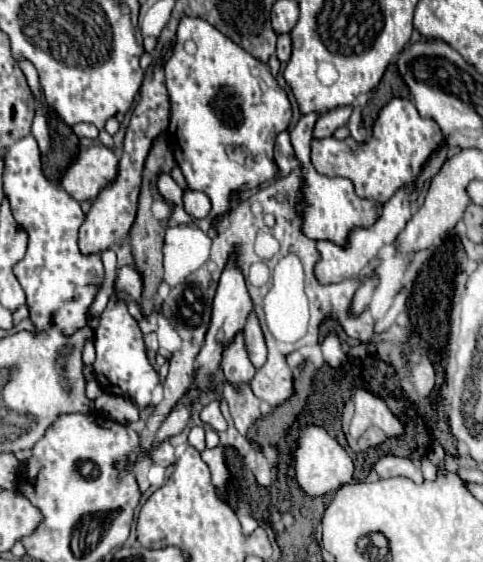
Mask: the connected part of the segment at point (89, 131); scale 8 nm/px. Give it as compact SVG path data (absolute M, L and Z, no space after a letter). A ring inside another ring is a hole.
M74 124L72 126L72 132L78 136L78 138L82 138L82 136L86 136L86 138L98 138L98 128L94 128L92 124Z

